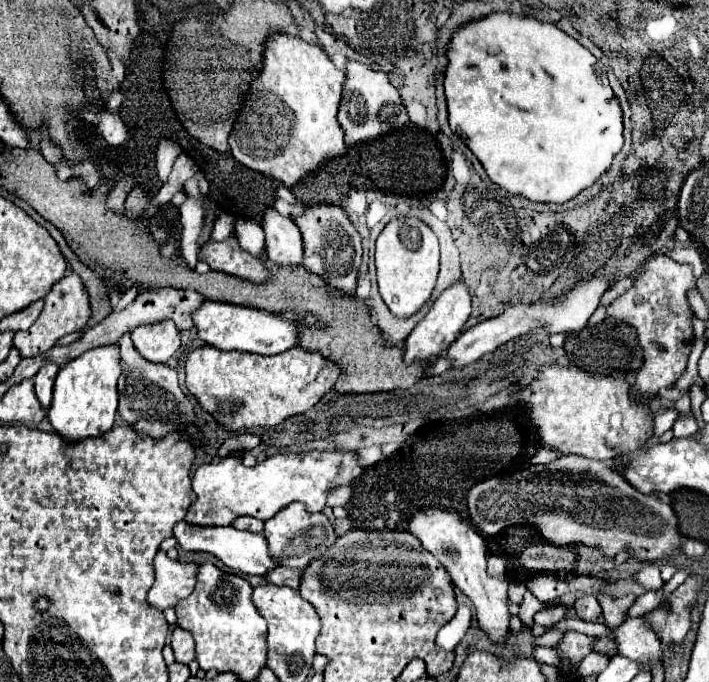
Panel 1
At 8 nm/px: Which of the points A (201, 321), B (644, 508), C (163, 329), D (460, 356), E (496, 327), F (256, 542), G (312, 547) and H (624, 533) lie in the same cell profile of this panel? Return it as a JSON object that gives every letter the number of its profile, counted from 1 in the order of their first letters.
{"A":1,"B":2,"C":3,"D":4,"E":4,"F":5,"G":6,"H":2}

